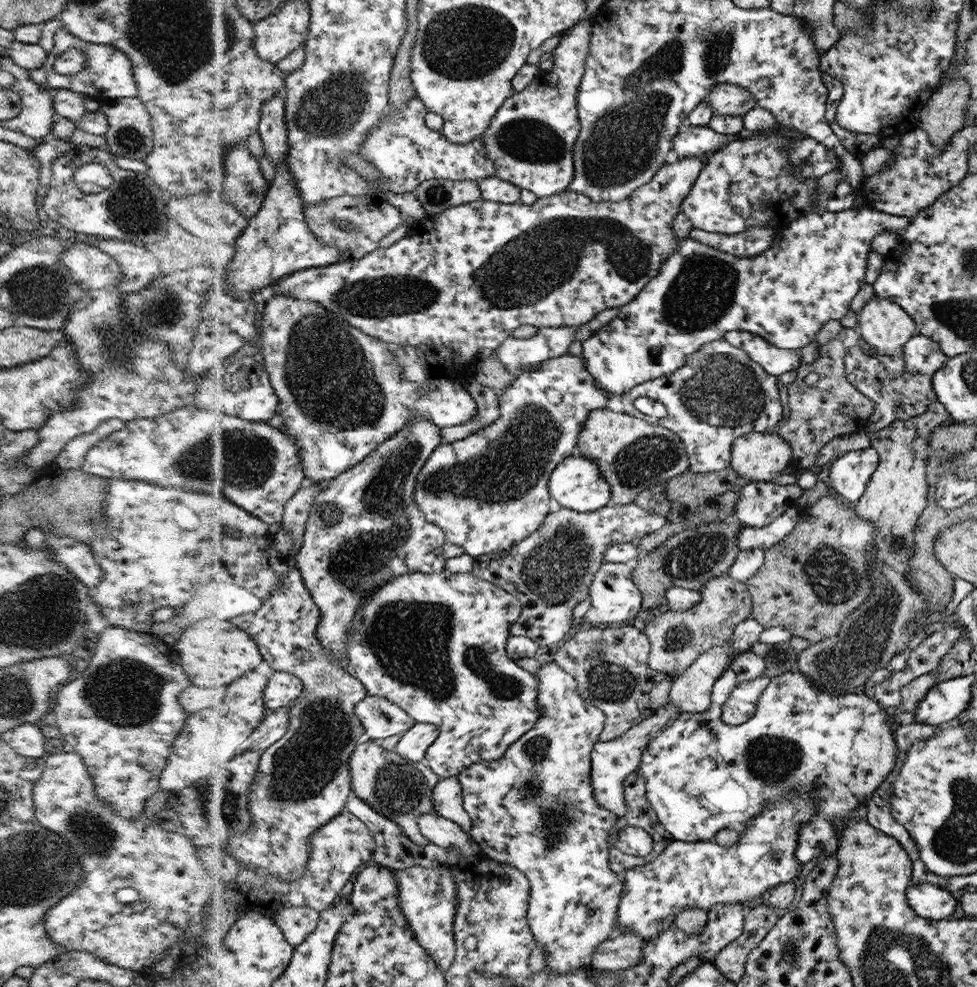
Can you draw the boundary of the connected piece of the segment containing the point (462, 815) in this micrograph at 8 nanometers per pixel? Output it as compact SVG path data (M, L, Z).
M460 777L443 779L435 791L436 813L460 824L464 832L472 828L472 820L463 808Z

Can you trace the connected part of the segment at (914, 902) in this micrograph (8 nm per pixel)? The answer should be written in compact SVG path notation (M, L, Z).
M915 881L908 886L907 901L916 914L929 921L949 919L958 904L957 895L939 886Z

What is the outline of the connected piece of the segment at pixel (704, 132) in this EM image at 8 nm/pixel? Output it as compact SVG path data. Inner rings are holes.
M684 123L675 135L673 150L678 158L701 156L710 151L716 151L728 143L729 135L720 134L708 125L696 126Z

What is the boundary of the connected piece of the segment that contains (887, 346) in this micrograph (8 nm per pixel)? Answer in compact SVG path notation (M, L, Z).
M877 296L858 314L857 325L862 339L872 348L878 349L880 355L885 356L902 354L903 347L918 333L915 318L908 314L903 306Z

